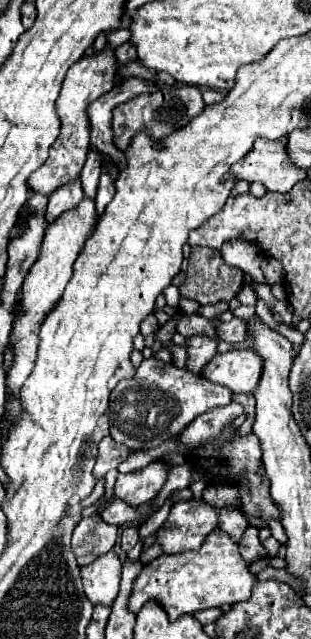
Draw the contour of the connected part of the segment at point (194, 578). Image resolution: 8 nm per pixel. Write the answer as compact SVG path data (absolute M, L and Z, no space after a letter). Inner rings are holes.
M212 531L198 551L184 551L178 555L162 553L158 559L150 561L134 579L128 607L130 611L138 613L146 601L156 599L172 621L184 613L196 613L224 605L232 607L234 603L250 599L252 587L258 583L256 575L250 571L252 563L254 561L242 559L238 543L232 543L230 535L224 531Z

